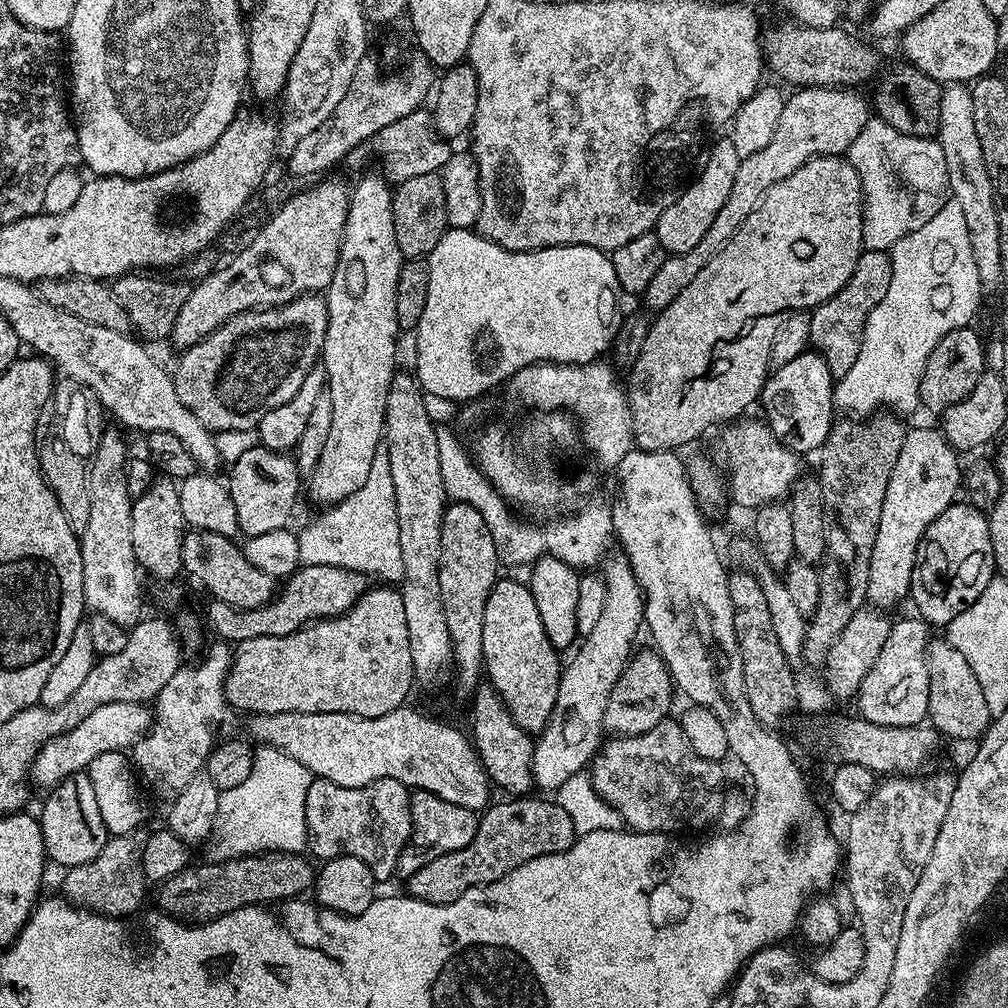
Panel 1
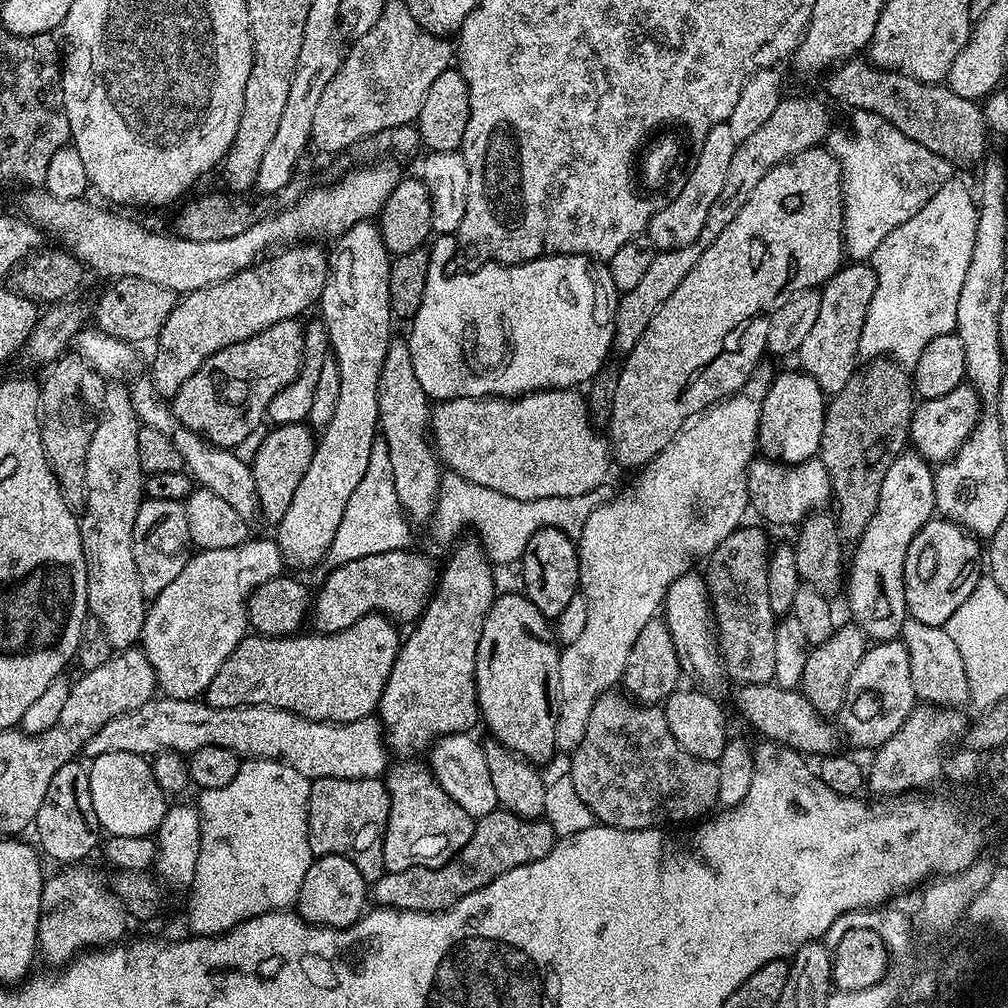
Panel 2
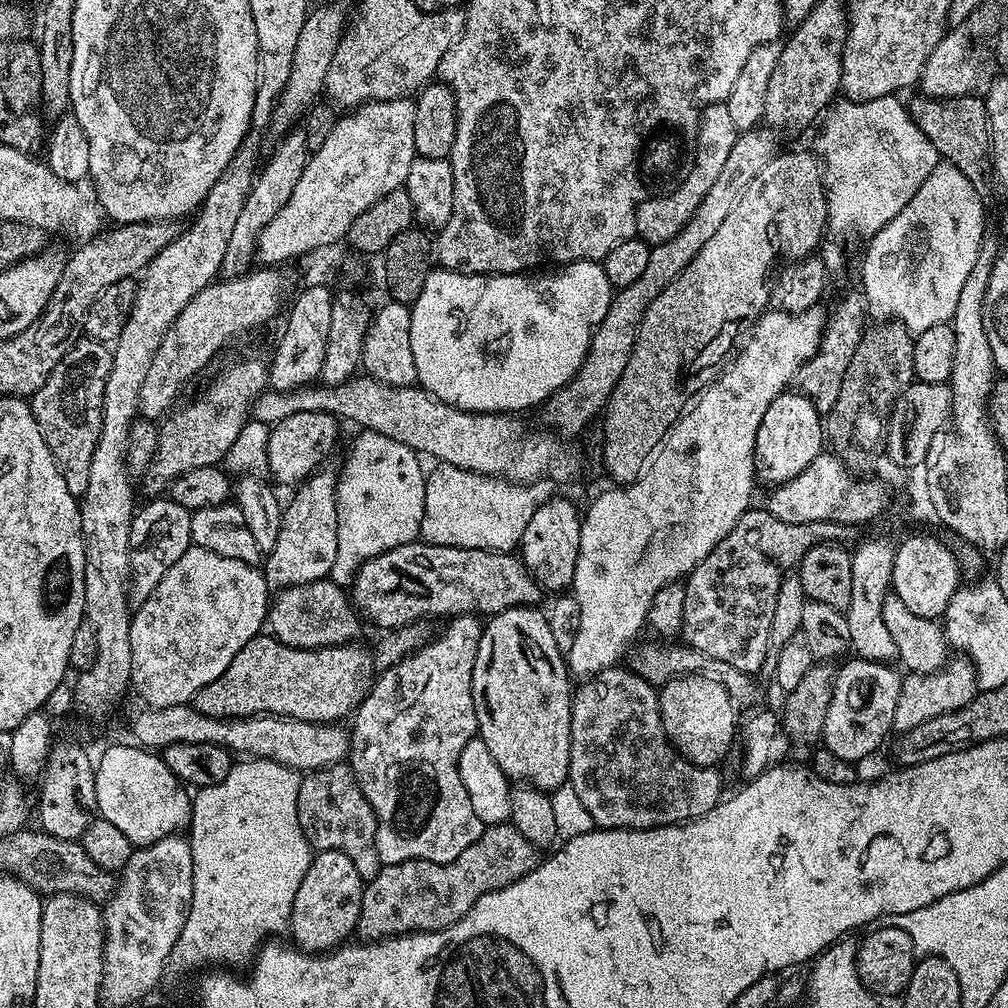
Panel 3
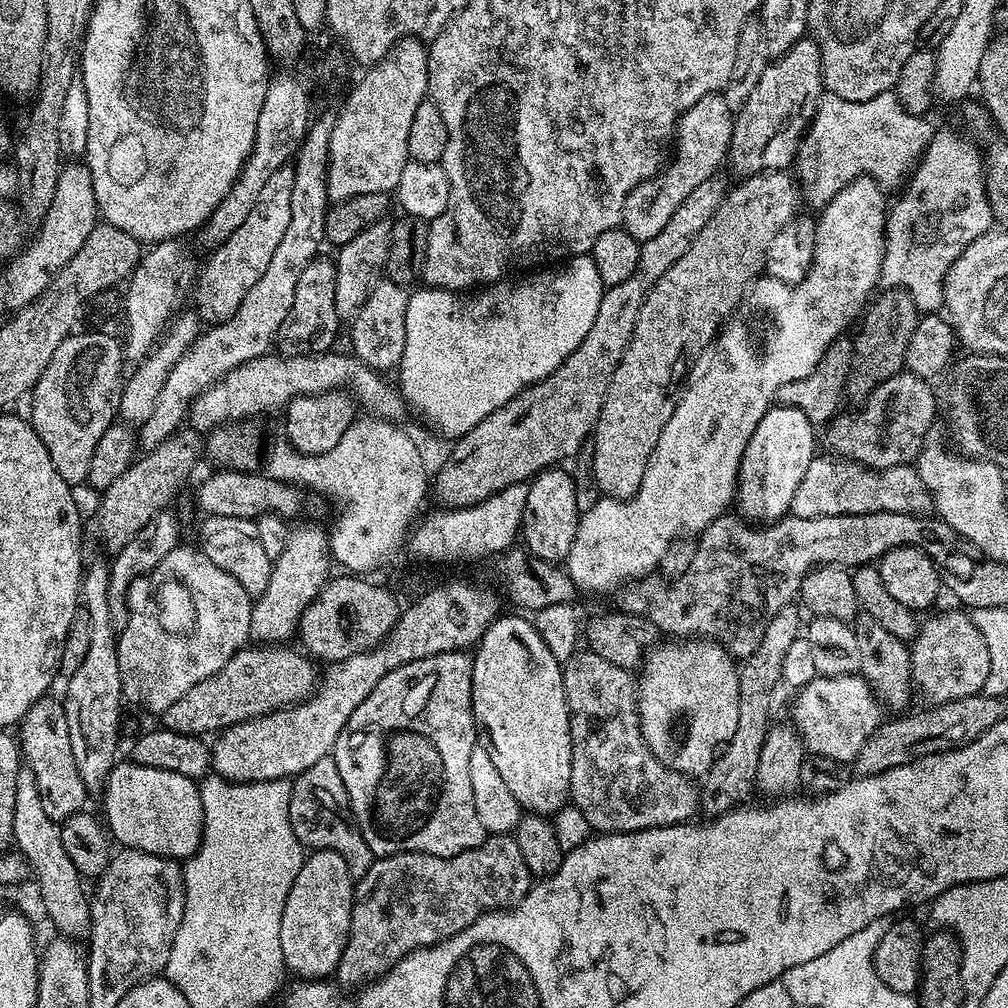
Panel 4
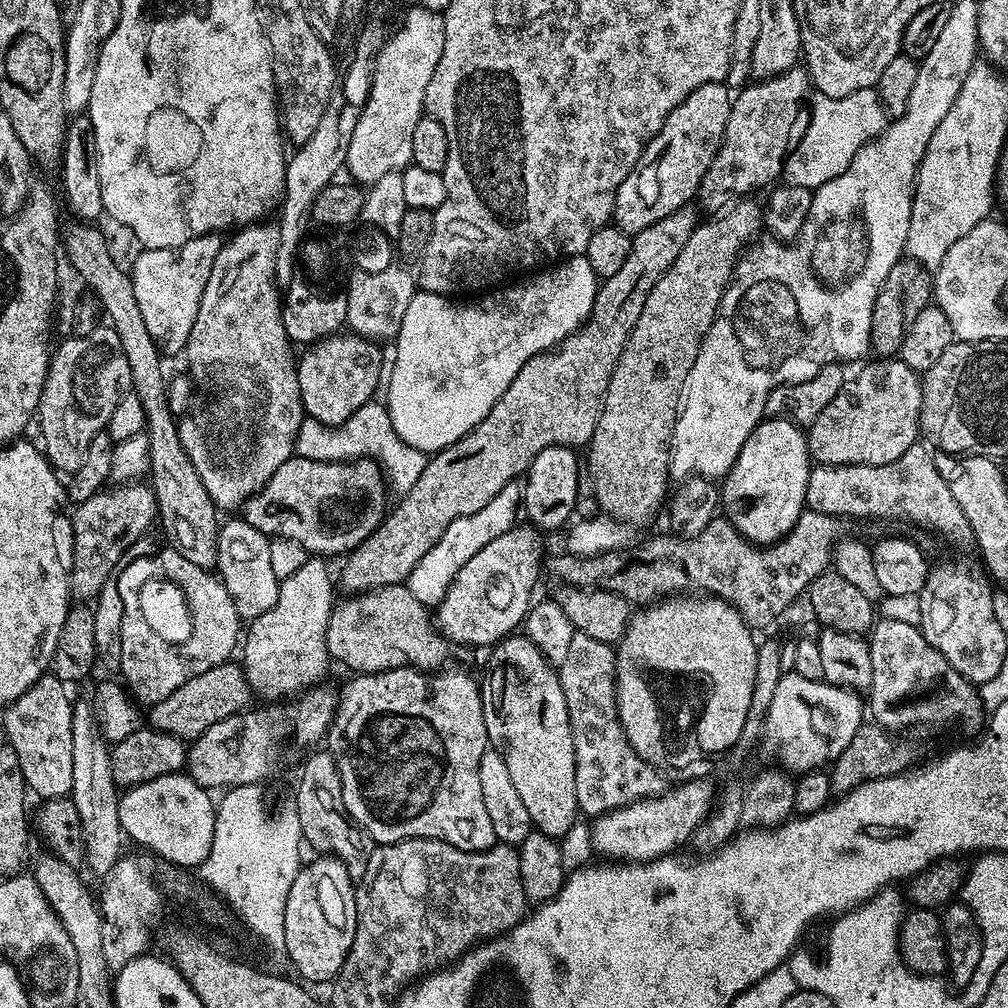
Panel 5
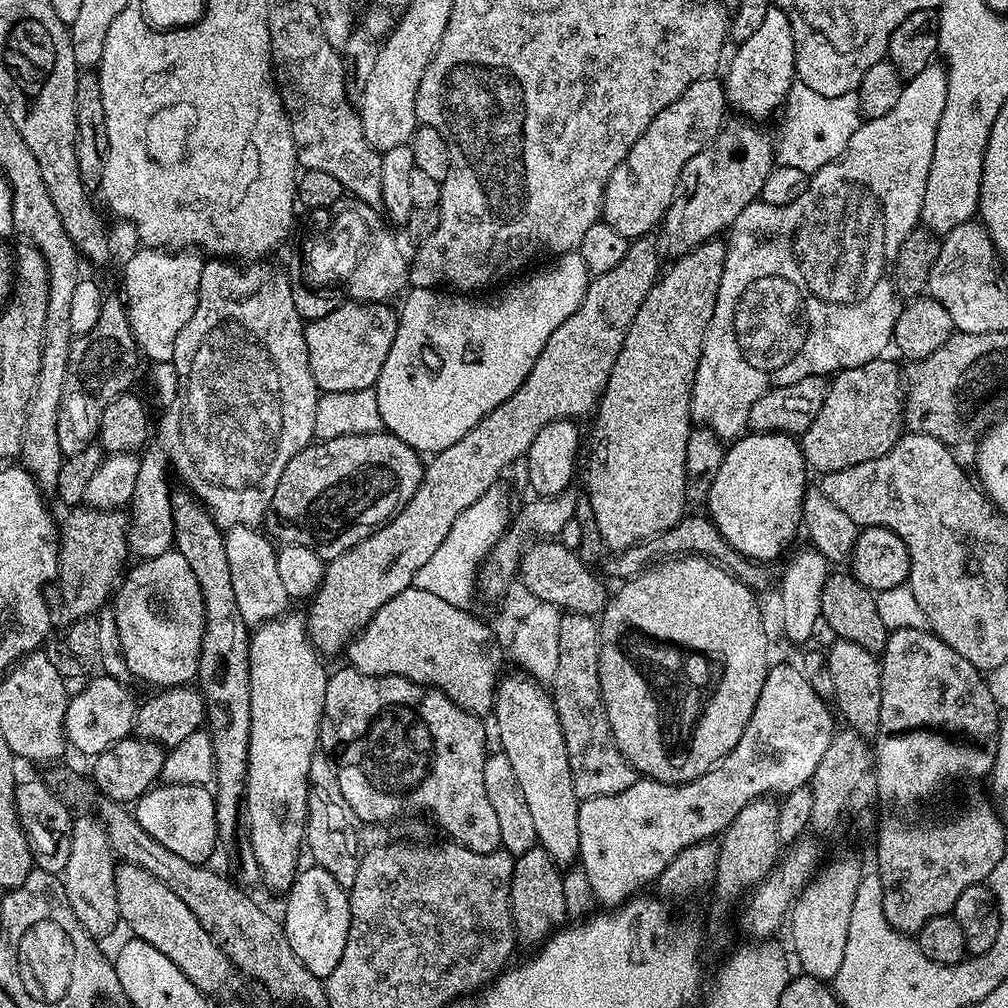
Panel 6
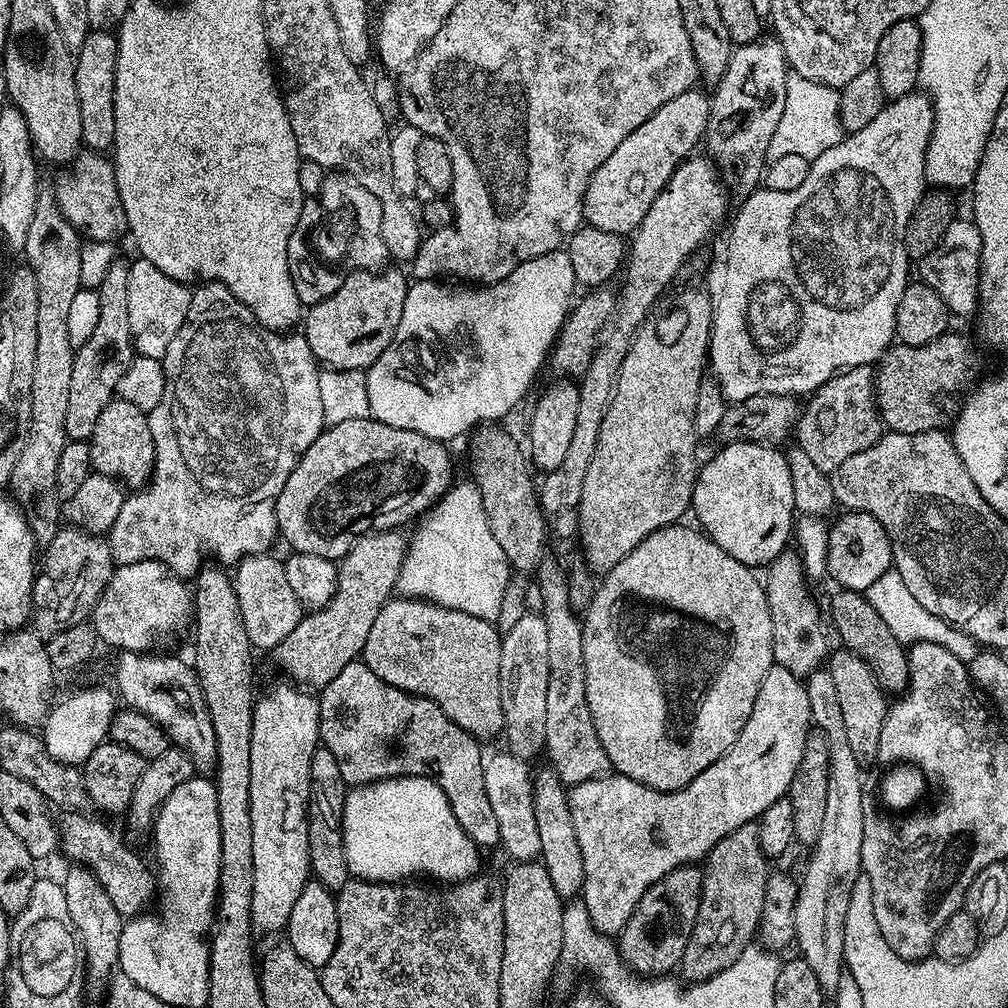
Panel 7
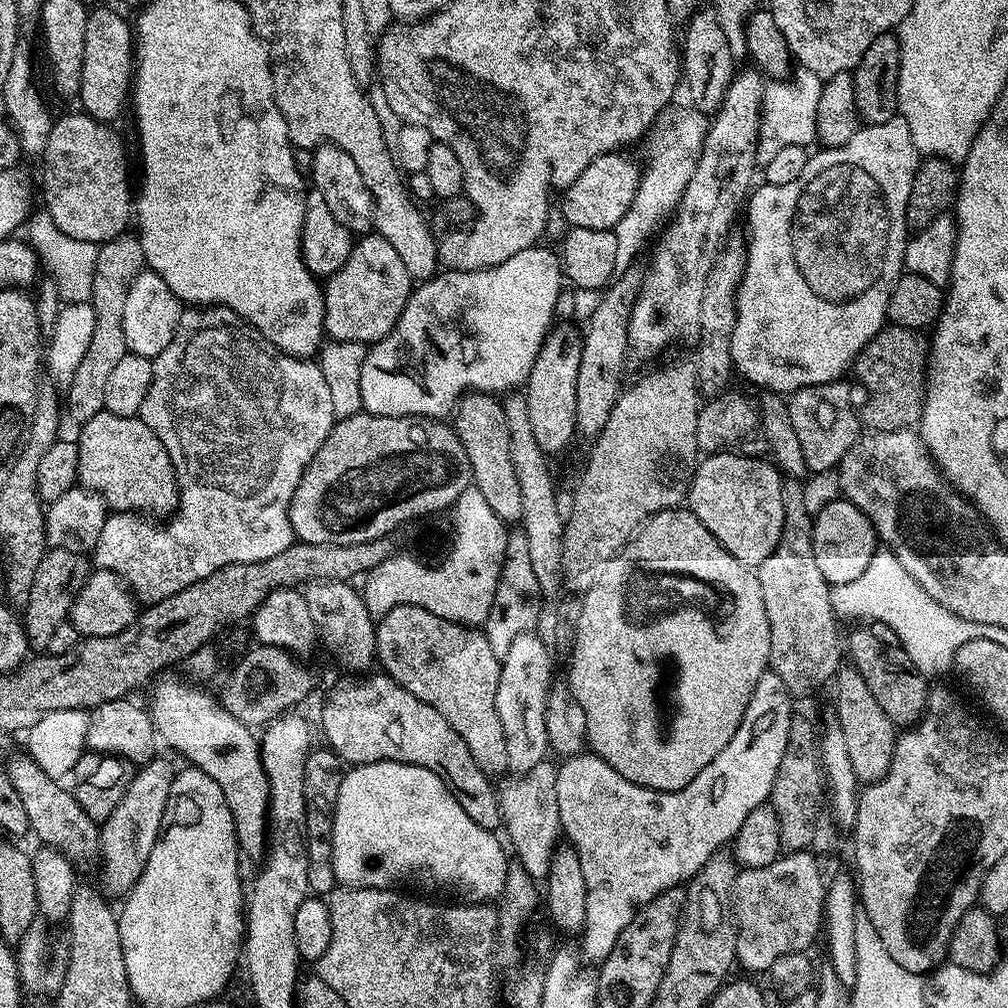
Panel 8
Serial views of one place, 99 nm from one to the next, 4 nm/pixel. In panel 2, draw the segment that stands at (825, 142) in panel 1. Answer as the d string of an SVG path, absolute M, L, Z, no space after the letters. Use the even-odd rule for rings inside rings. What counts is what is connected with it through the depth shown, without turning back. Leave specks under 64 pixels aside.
M792 96L782 98L778 106L774 109L774 114L750 134L750 138L739 141L734 150L734 158L730 161L730 170L726 173L726 183L722 186L722 194L718 194L718 202L710 206L710 214L706 214L706 226L702 226L702 234L690 246L681 248L669 248L667 250L657 251L654 262L650 262L650 267L646 269L645 276L634 286L634 290L623 293L619 297L616 306L616 339L614 341L615 351L620 354L626 354L634 350L638 338L642 338L642 333L646 331L646 326L650 326L650 318L658 314L658 306L678 290L678 282L694 270L694 262L702 258L702 254L734 222L734 214L746 206L746 198L754 194L754 186L766 178L774 166L778 166L789 156L797 156L807 150L807 148L817 147L827 137L830 131L828 124L828 112L816 100L807 100L804 96Z

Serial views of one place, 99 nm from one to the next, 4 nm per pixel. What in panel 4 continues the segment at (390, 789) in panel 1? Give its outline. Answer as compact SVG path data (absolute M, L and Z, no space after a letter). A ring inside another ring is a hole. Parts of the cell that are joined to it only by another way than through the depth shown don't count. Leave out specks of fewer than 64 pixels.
M331 756L314 762L314 766L295 777L291 785L290 826L300 845L308 850L336 852L342 862L346 862L353 881L360 882L371 870L374 857L356 825L356 815L352 812L346 786L342 786L342 774L338 774L338 766Z

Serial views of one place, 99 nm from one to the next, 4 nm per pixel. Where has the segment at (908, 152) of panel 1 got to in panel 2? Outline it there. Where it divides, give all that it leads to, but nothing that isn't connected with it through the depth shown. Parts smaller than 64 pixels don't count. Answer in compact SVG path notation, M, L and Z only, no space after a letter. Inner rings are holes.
M849 111L848 121L841 128L833 127L826 137L826 147L840 164L840 185L844 195L844 250L852 262L871 261L874 250L882 246L882 238L902 222L910 222L943 184L953 179L953 165L938 153L931 153L925 146L912 142L906 134L896 129L886 118L876 113Z

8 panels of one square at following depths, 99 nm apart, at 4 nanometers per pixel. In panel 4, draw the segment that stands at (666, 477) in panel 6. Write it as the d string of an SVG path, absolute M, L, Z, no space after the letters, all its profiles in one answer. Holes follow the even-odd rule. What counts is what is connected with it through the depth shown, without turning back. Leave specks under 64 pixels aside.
M791 171L755 172L753 176L743 177L739 183L737 188L727 189L723 202L718 210L714 210L714 218L702 226L698 238L690 242L690 250L686 250L686 254L682 254L682 258L678 258L678 262L674 262L674 266L670 266L670 270L654 282L650 294L646 294L642 302L642 310L638 310L634 334L622 354L622 362L618 362L614 370L614 378L610 378L590 440L594 446L594 478L605 497L628 500L638 486L642 486L642 474L646 474L650 454L654 446L658 446L662 426L666 426L666 422L670 422L670 414L674 414L689 368L700 357L702 350L716 339L722 325L744 299L752 281L765 271L774 238L801 211L802 193Z

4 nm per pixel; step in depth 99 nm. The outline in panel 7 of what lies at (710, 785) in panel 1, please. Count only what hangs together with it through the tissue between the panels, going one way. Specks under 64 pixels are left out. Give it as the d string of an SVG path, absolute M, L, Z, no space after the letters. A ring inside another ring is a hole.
M556 564L541 567L534 579L540 587L540 604L546 622L546 662L550 662L550 678L546 682L546 734L544 752L547 763L556 771L558 778L571 786L590 782L605 775L610 765L606 750L598 739L594 718L590 716L590 702L586 700L586 657L582 655L584 625L581 617L570 606L568 578L563 567Z

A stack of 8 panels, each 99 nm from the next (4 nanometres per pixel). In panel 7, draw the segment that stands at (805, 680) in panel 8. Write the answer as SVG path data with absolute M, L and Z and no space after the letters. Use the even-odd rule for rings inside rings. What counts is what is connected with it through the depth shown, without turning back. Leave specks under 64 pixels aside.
M785 550L767 565L766 572L766 591L774 638L774 661L790 670L790 674L806 678L827 661L830 647L828 648L828 636L824 633L824 624L820 621L820 608L808 593L810 581L804 574L800 553Z

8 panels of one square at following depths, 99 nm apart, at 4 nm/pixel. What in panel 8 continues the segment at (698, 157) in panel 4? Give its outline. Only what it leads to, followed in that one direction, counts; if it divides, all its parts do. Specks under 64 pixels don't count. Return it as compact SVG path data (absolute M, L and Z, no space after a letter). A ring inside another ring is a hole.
M618 151L594 158L594 162L590 162L590 166L586 166L586 170L582 170L578 178L574 178L572 185L563 189L565 225L586 230L606 230L615 229L616 224L622 222L622 214L626 214L626 210L630 210L630 202L634 202L634 194L638 190L642 171L639 163L635 164L630 157L624 155L628 154Z

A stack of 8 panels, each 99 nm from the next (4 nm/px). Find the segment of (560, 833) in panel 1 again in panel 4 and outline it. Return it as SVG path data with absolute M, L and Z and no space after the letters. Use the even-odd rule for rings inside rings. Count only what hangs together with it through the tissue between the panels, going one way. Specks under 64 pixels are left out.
M512 834L489 835L477 848L457 856L431 856L421 852L396 852L383 857L380 877L368 892L365 900L357 899L352 906L350 934L346 950L334 973L335 979L345 989L356 990L386 975L402 957L419 948L431 948L446 938L466 930L478 917L488 912L512 908L531 890L534 877L522 859L522 850Z

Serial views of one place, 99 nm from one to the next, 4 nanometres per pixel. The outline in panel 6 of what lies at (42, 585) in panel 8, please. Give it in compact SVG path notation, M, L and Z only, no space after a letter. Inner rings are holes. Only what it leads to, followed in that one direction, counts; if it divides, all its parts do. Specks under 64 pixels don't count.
M76 506L69 512L72 513L64 521L61 519L58 524L60 541L58 585L60 584L60 604L64 607L65 621L71 622L80 620L83 616L96 614L109 603L110 597L125 571L124 559L130 556L130 549L128 547L129 517L123 511L103 512L100 508Z

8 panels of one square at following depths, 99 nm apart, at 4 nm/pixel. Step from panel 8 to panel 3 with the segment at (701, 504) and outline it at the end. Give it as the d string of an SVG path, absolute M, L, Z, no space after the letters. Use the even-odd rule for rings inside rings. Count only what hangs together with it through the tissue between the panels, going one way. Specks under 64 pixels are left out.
M781 392L778 398L774 398L774 402L770 402L766 414L762 414L762 426L758 426L758 438L754 442L757 481L767 486L790 482L790 478L802 474L802 470L810 466L815 456L821 455L825 444L821 412L801 392Z

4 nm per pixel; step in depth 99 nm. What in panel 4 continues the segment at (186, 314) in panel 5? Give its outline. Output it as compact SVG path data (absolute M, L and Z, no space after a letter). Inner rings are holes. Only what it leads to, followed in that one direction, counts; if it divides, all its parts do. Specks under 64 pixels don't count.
M284 72L281 76L273 75L268 81L266 98L262 104L262 114L258 116L258 130L254 136L254 146L236 179L230 194L210 214L210 218L202 229L204 240L209 246L226 242L242 222L254 210L254 202L258 202L258 194L266 187L270 174L275 174L284 164L289 163L306 143L308 132L308 88L300 76L291 76Z

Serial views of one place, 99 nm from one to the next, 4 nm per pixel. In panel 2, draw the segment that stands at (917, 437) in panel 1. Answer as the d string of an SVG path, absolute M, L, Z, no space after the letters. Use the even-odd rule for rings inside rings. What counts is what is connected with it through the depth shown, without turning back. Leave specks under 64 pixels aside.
M914 450L900 453L894 462L890 462L890 470L886 470L886 478L882 478L882 494L878 494L878 506L866 522L866 530L855 541L856 553L851 553L850 565L847 567L846 592L848 588L848 608L852 611L851 619L857 628L864 631L869 641L894 640L899 637L904 621L909 619L904 593L904 567L906 566L906 550L910 550L910 542L914 542L914 534L922 530L928 520L933 519L936 512L934 498L934 468Z

